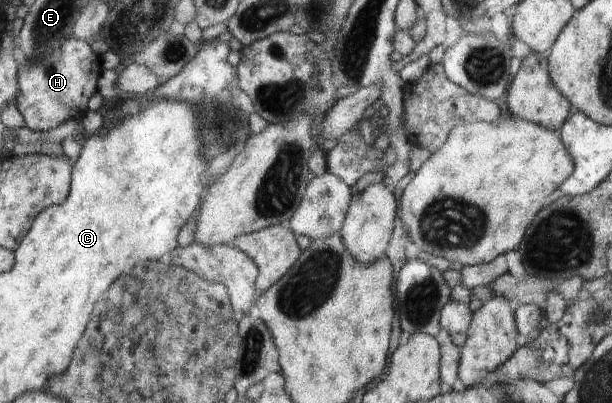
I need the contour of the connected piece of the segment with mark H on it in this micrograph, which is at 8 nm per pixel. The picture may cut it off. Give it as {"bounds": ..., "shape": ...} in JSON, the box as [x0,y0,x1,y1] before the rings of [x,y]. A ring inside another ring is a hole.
{"bounds":[16,37,102,132],"shape":[[[70,37],[59,50],[35,58],[30,64],[20,67],[16,106],[26,121],[25,127],[47,132],[71,119],[80,120],[86,113],[86,103],[94,95],[96,81],[100,77],[98,73],[102,71],[100,59],[94,55],[90,46],[85,41]]]}

